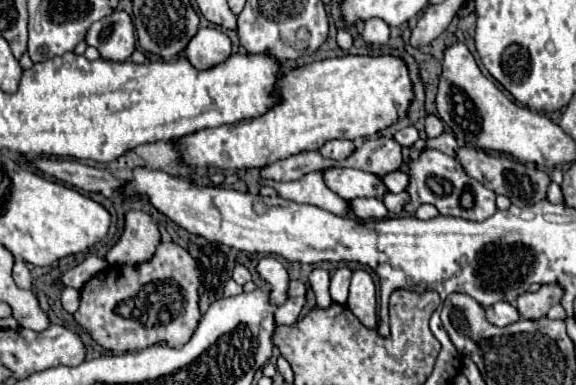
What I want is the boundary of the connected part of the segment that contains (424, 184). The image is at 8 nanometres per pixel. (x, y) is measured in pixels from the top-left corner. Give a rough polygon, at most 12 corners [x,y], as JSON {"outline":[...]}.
{"outline":[[423,151],[411,159],[407,191],[415,213],[485,221],[495,193],[469,177],[455,157]]}

